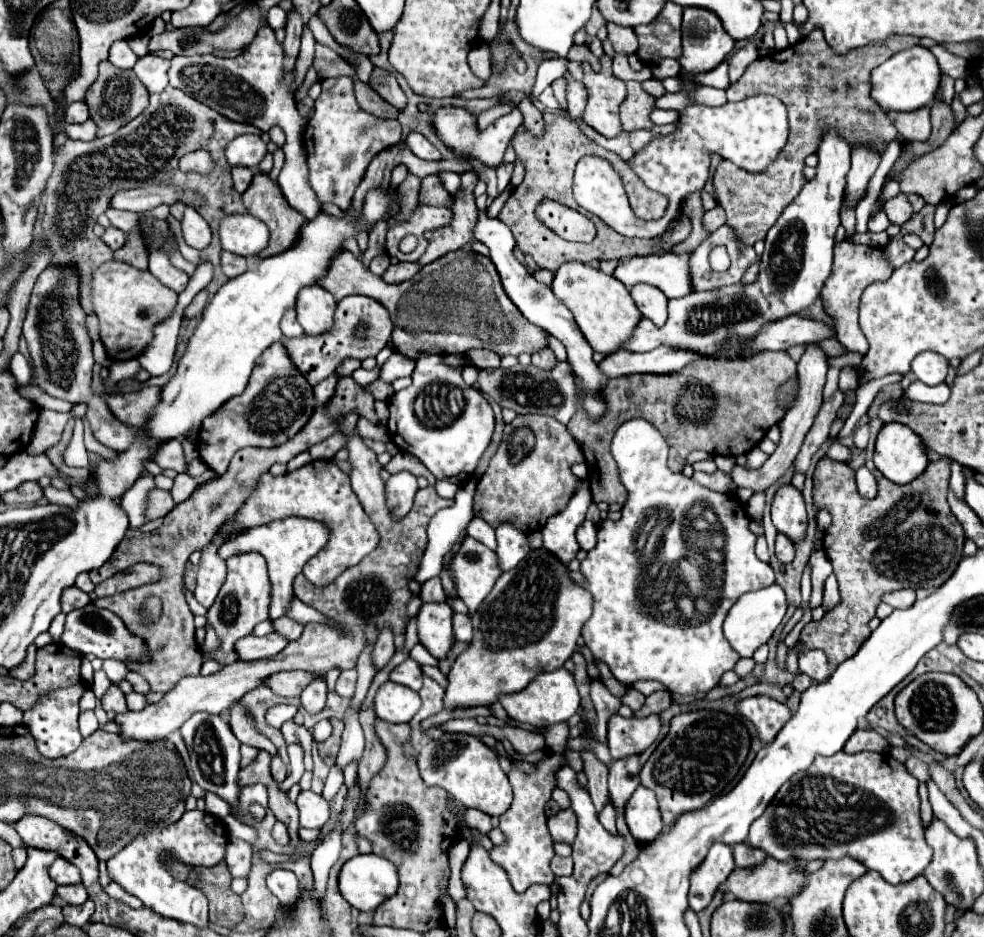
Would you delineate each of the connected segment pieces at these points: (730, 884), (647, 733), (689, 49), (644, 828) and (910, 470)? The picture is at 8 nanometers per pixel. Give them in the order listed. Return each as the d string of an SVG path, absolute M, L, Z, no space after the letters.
M768 858L764 864L760 864L756 868L734 868L732 874L724 880L724 884L720 884L720 892L724 892L726 896L730 896L734 900L775 906L784 915L784 913L790 913L790 900L804 886L804 880L806 880L806 876L802 872L798 872L798 864L794 860L778 862L774 858Z
M614 714L608 720L608 748L612 760L628 758L644 752L660 734L660 720L656 714L648 718L622 718Z
M696 6L684 8L684 22L682 22L682 58L678 60L686 72L706 72L716 68L724 56L732 50L734 40L724 34L724 26L720 26L720 18L712 14L712 10L700 10Z
M638 786L632 794L632 798L628 798L626 806L626 824L630 828L630 834L638 840L638 842L650 842L654 840L660 830L664 828L660 812L658 812L658 802L652 790Z
M884 424L874 454L876 468L894 484L916 480L928 466L920 436L904 424Z

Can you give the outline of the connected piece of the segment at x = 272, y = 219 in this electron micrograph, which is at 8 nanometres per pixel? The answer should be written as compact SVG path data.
M256 172L252 184L250 184L248 190L242 194L242 198L244 198L244 206L248 208L248 212L250 212L252 216L260 218L260 220L268 226L268 230L270 230L270 244L268 244L268 248L264 250L264 254L260 254L260 258L274 256L274 254L280 254L282 250L290 248L292 242L294 242L296 236L298 236L300 226L306 222L306 218L300 216L296 210L292 210L292 208L288 206L288 200L284 198L284 194L280 194L280 188L276 186L276 182L274 182L268 174Z

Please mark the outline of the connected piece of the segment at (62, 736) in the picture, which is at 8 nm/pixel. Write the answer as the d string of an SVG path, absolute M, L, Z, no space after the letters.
M80 682L80 684L70 686L70 688L48 692L46 696L42 696L36 702L34 708L24 712L24 726L28 726L28 730L34 736L36 746L38 746L42 756L60 758L60 756L66 756L66 754L74 752L80 746L82 734L78 730L78 714L80 714L78 700L80 700L84 690L86 690L86 686Z

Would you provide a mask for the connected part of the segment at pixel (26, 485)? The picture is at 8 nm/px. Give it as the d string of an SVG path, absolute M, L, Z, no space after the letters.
M22 482L18 488L8 490L6 494L2 494L4 504L36 504L42 498L42 488L38 486L38 482Z

